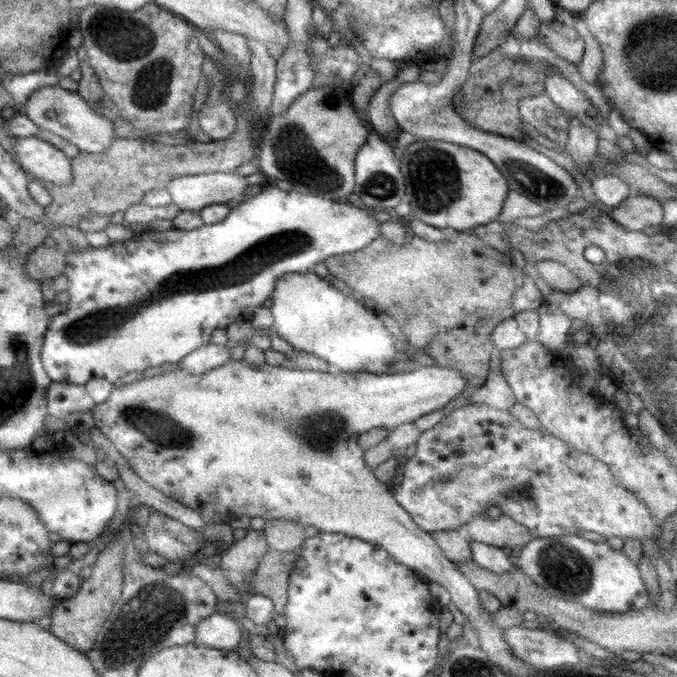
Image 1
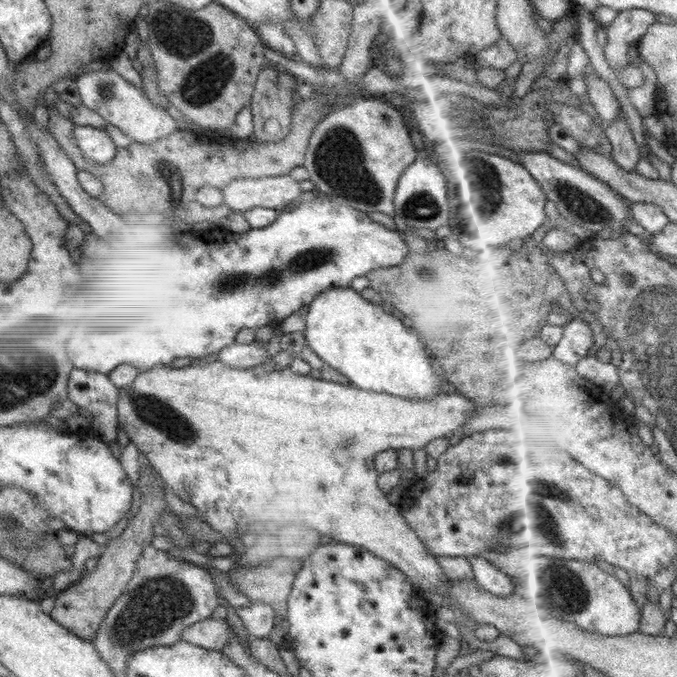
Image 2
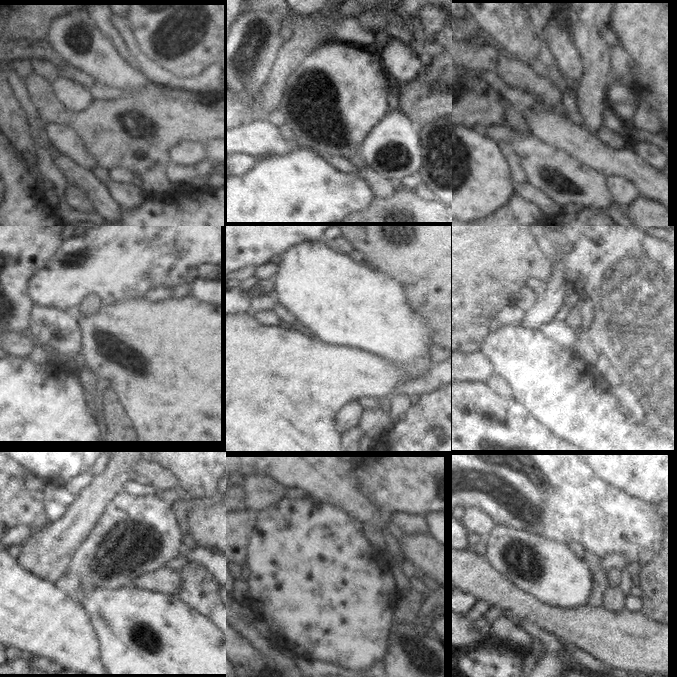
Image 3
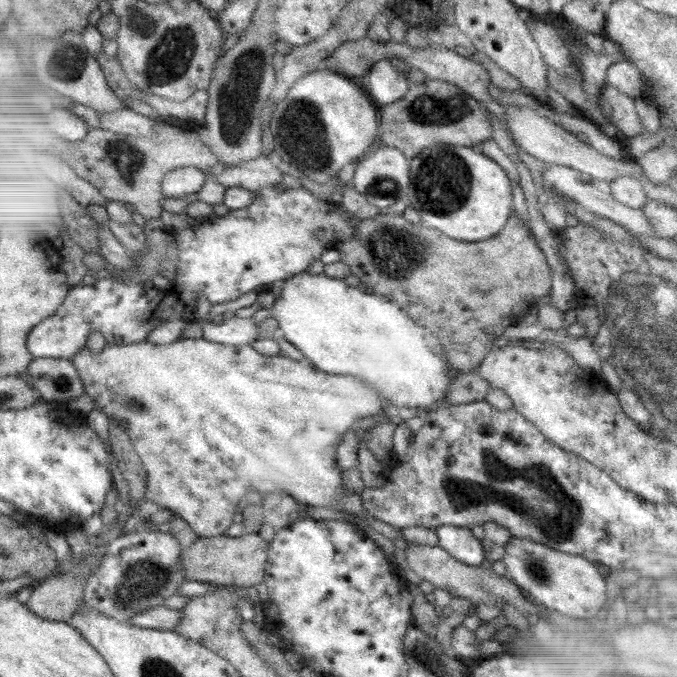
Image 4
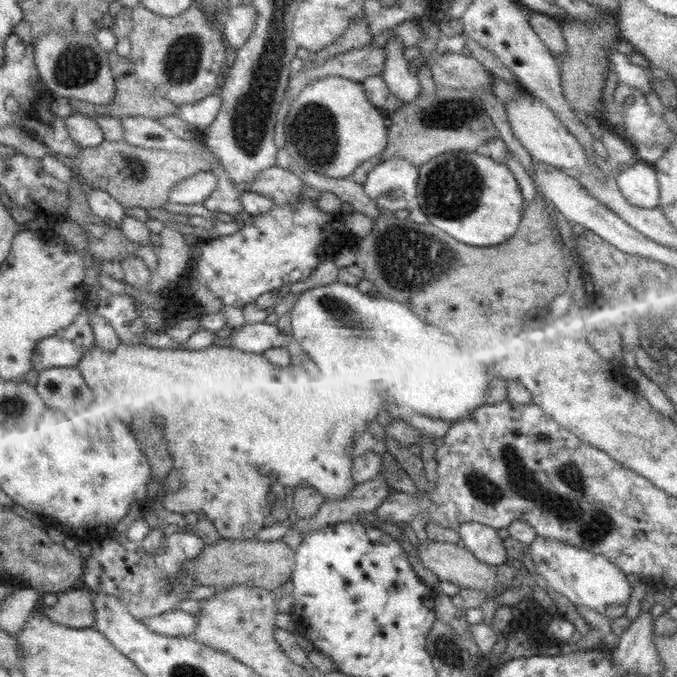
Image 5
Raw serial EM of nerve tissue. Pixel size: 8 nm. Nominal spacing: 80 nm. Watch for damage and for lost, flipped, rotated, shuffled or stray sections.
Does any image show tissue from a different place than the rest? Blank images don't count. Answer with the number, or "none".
none

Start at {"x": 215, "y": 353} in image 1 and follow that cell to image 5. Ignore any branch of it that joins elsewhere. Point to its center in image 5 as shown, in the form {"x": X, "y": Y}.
{"x": 253, "y": 338}

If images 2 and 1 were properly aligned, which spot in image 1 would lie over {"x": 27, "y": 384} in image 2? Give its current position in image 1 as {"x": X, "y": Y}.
{"x": 2, "y": 401}

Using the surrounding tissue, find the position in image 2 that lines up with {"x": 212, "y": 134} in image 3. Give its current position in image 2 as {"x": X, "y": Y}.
{"x": 240, "y": 179}

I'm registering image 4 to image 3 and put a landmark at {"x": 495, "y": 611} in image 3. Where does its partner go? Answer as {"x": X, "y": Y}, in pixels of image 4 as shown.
{"x": 518, "y": 626}

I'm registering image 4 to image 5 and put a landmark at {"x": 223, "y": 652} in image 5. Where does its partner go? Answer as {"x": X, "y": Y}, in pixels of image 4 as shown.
{"x": 194, "y": 647}

